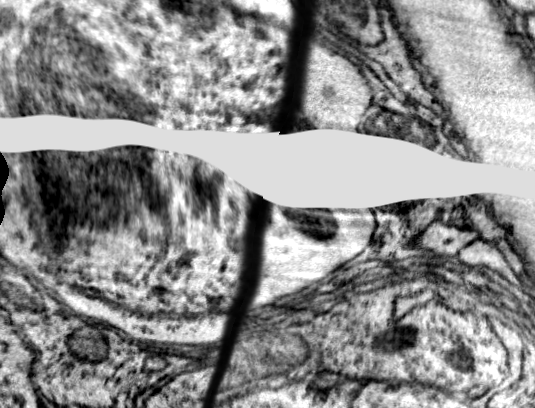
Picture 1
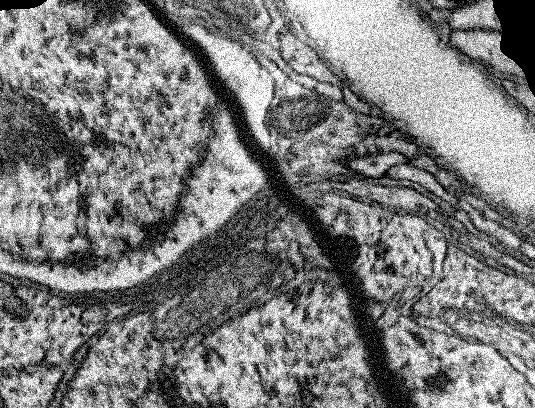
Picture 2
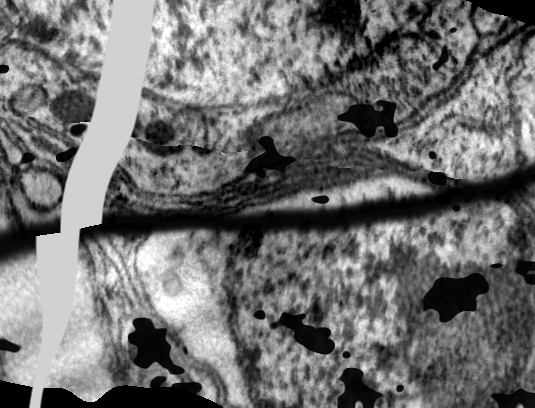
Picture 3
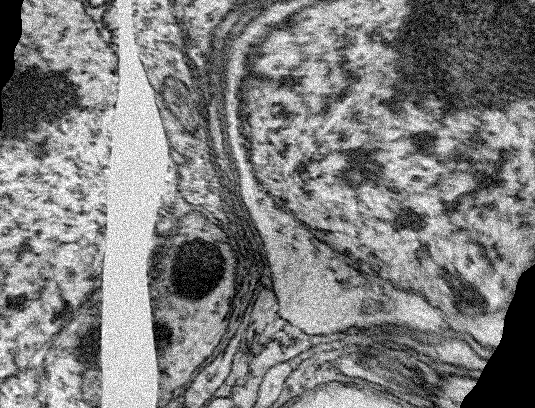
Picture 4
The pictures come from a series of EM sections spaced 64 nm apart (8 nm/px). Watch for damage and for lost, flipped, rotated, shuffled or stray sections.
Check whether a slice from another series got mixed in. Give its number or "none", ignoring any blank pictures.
none

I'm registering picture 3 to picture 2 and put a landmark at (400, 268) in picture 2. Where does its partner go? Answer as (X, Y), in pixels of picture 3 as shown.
(13, 72)

